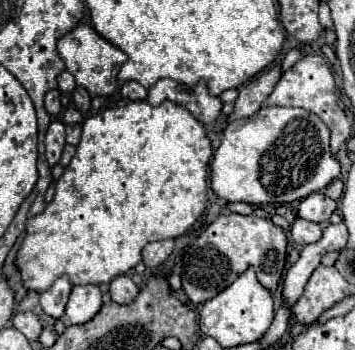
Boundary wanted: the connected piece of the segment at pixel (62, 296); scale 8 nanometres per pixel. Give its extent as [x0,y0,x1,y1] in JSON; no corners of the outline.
[41,276,71,318]

